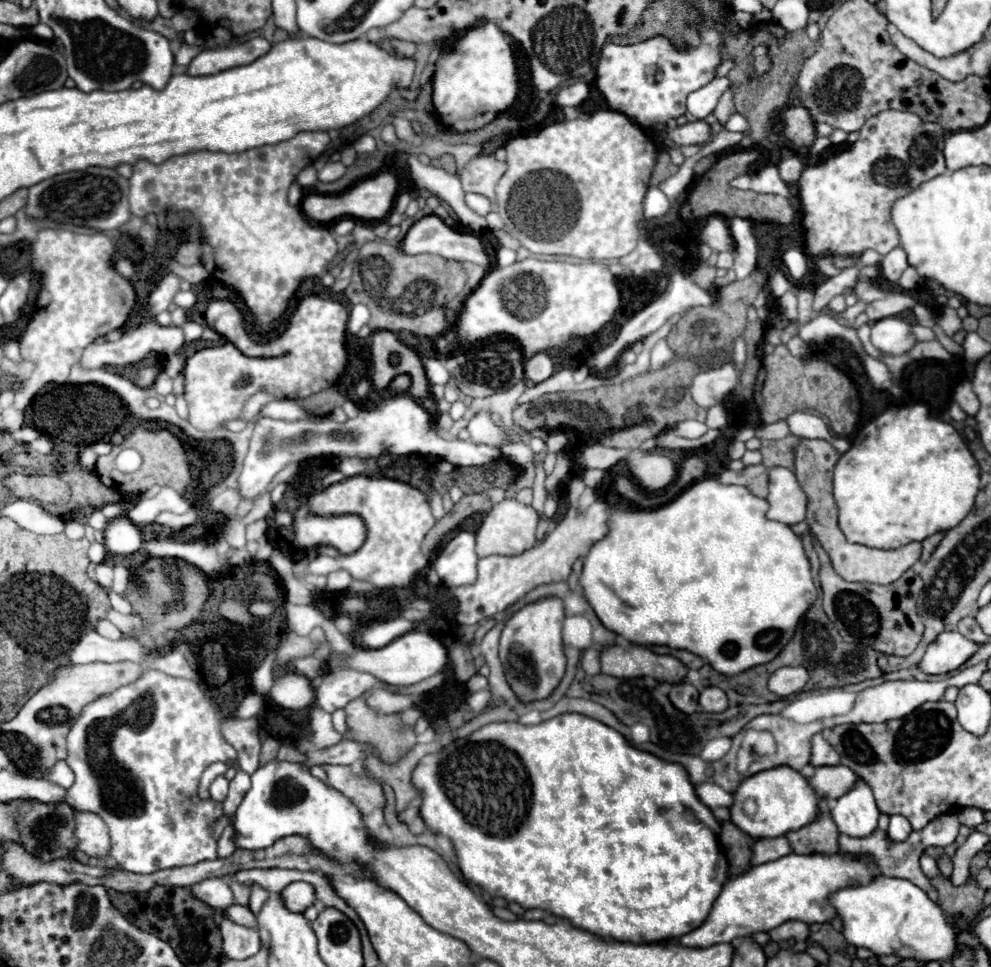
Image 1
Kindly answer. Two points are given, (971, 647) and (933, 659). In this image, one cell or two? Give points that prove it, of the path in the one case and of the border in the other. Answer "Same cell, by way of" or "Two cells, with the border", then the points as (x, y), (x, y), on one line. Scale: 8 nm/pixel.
Same cell, by way of (952, 653)

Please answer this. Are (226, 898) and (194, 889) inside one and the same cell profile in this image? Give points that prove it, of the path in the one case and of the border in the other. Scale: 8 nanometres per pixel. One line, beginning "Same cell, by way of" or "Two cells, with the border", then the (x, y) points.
Same cell, by way of (210, 888)

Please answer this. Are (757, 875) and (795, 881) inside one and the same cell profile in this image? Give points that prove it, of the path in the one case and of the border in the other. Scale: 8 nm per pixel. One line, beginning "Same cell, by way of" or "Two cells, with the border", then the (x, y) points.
Same cell, by way of (784, 874)

